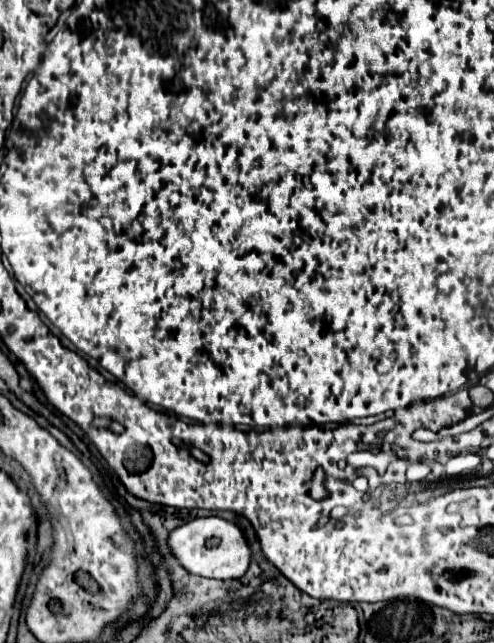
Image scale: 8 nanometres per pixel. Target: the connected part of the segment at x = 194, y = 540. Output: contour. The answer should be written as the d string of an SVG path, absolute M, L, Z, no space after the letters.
M201 517L193 519L177 529L173 529L167 537L171 555L193 575L209 577L209 579L239 579L249 567L249 545L241 529L235 523L229 523L221 517Z

